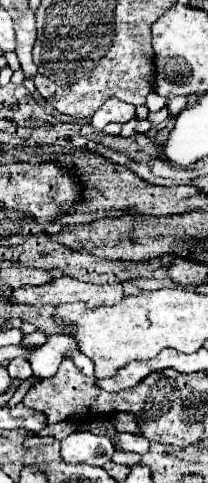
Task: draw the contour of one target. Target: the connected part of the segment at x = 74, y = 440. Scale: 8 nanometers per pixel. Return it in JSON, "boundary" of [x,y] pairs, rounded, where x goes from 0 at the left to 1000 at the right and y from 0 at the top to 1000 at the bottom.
{"boundary":[[[356,892],[317,909],[298,909],[298,950],[317,959],[423,959],[452,967],[490,967],[548,942],[548,921],[519,905]]]}

